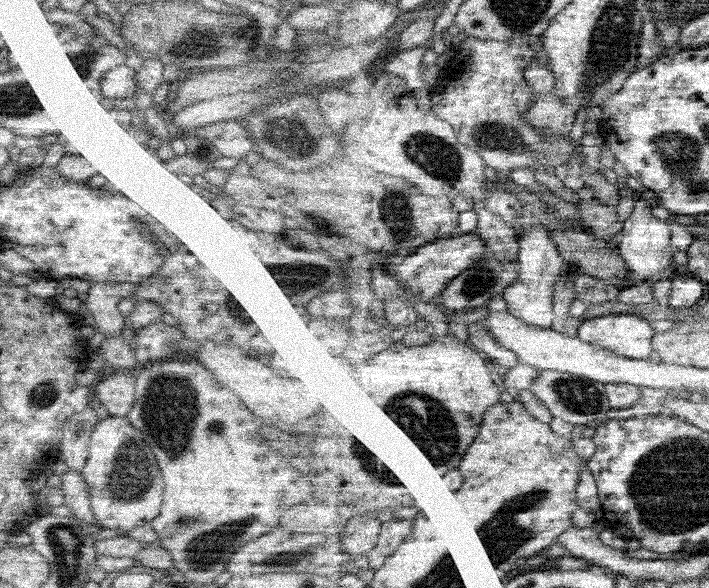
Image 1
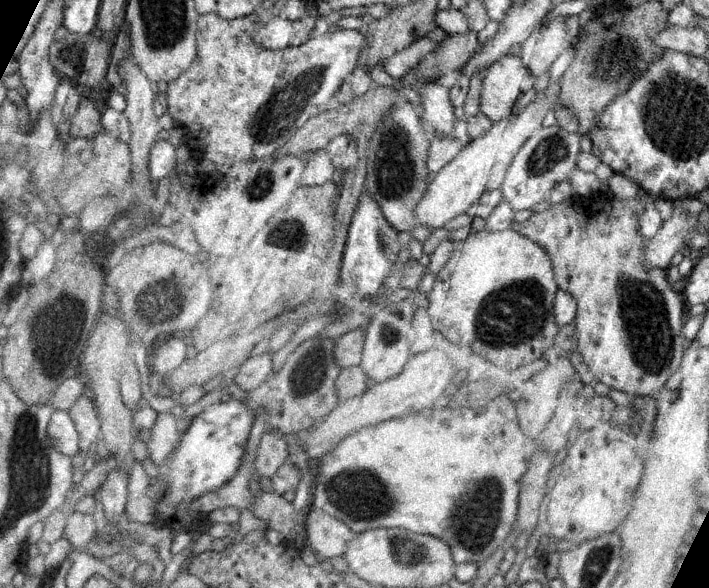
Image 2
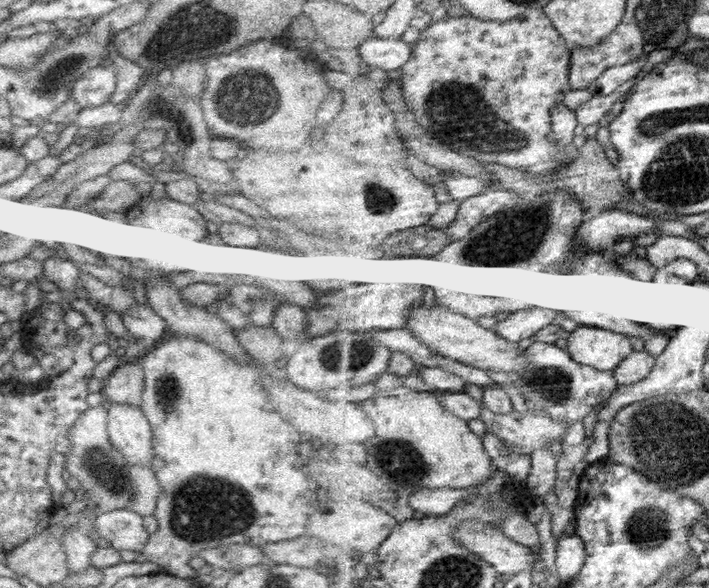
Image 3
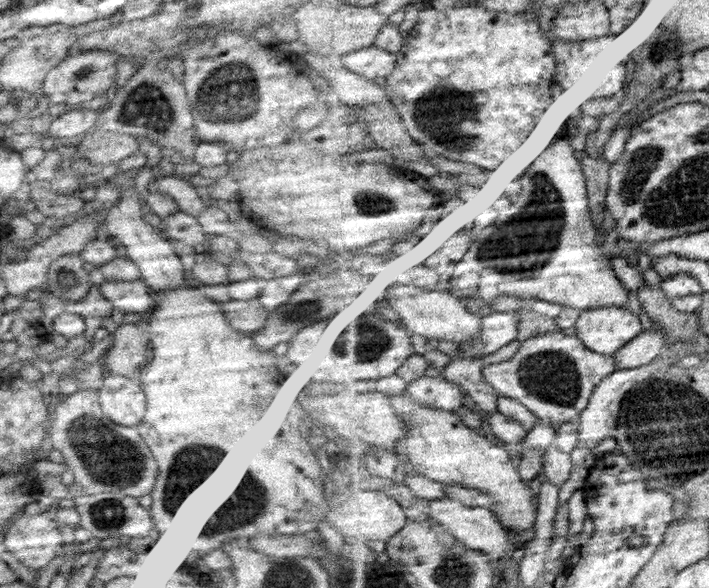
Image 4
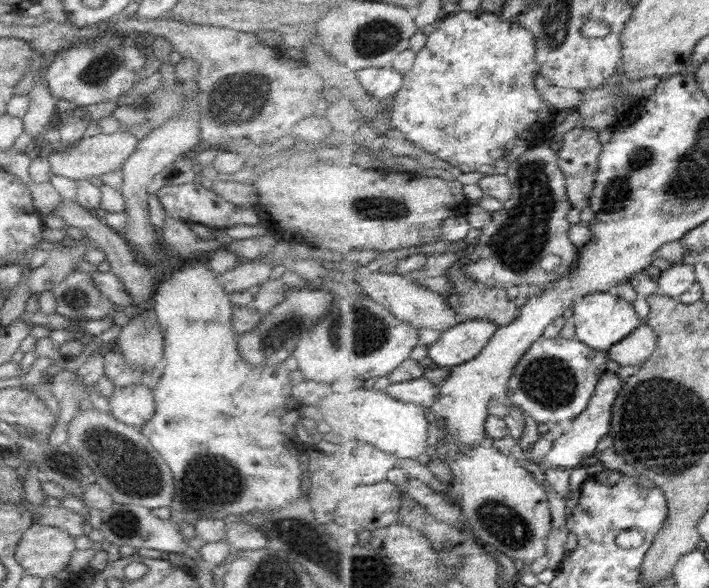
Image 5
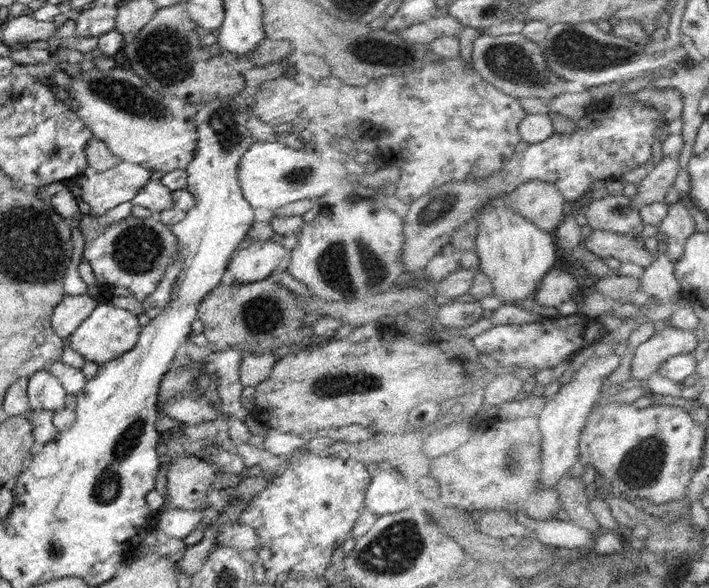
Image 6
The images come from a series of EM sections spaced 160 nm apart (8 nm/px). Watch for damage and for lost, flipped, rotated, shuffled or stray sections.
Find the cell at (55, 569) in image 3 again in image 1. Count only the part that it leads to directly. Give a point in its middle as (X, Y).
(22, 568)

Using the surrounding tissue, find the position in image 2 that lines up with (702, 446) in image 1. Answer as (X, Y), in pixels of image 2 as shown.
(648, 64)

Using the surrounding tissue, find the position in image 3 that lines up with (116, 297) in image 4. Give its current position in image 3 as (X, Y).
(120, 317)

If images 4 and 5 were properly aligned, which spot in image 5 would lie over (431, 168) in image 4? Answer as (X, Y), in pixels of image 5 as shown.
(438, 174)

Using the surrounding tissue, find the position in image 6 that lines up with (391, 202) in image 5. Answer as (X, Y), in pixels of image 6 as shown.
(343, 392)

